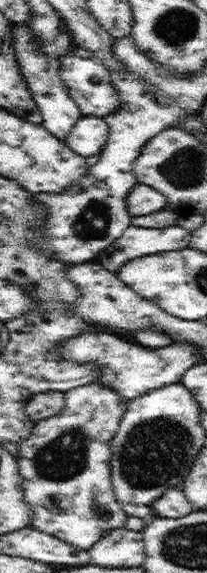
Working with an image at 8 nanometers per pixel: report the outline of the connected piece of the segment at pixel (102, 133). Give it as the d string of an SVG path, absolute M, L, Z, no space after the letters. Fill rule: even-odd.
M86 116L80 120L73 135L67 139L67 144L86 157L101 155L112 135L112 127L106 118Z

